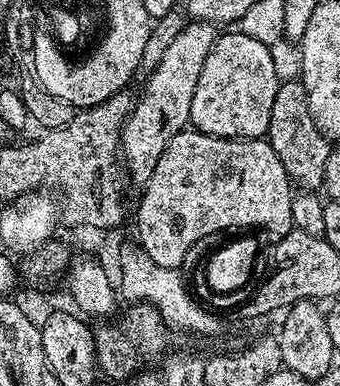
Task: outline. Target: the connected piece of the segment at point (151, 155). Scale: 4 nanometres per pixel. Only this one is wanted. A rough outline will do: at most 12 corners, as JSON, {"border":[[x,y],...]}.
{"border":[[189,20],[120,133],[127,176],[146,184],[190,103],[217,36]]}

